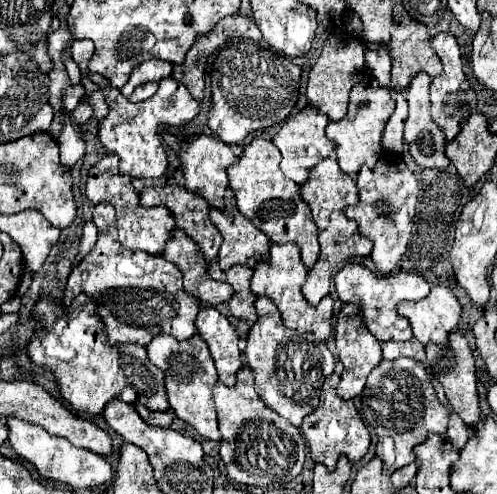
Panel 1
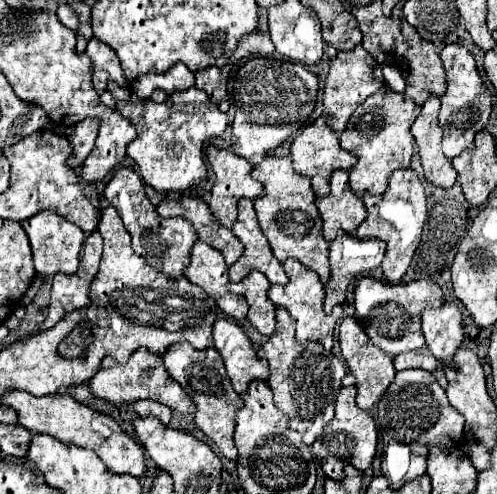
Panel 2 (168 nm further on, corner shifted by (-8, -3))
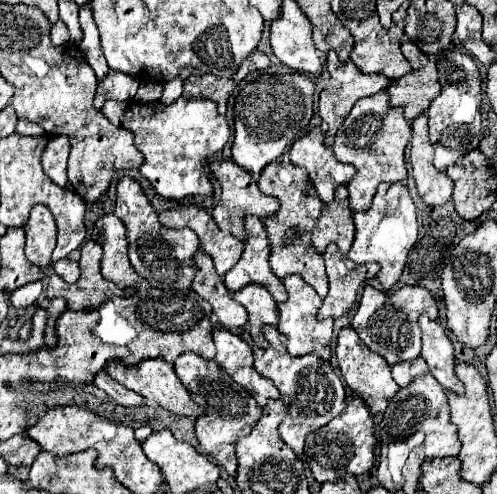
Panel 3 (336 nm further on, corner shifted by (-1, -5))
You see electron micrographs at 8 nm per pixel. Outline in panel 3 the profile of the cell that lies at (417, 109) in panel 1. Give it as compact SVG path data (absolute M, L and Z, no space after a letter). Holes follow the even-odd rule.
M427 114L417 116L417 120L411 122L411 130L413 130L413 140L411 140L409 162L413 168L417 192L425 204L441 206L451 200L453 182L447 178L445 172L433 166L433 146L427 134Z

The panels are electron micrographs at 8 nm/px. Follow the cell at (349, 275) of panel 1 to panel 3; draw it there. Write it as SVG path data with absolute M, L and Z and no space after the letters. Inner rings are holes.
M365 286L351 328L369 350L381 354L389 364L397 364L401 360L413 360L421 352L421 330L417 324L421 312L427 312L433 320L437 318L435 298L423 286L403 286L393 292L381 292L373 286Z

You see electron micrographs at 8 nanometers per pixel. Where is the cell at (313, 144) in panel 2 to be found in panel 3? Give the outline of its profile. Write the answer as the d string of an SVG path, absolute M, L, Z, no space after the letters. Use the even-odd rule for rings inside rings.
M313 128L303 138L295 140L289 150L291 162L309 172L309 178L319 194L319 198L329 204L333 200L333 192L341 184L349 184L355 176L355 168L349 164L341 164L331 148L323 144L323 130Z

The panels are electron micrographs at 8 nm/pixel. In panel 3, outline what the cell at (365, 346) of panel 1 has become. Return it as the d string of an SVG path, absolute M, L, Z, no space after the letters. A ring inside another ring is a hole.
M341 328L339 336L337 336L335 354L337 354L339 368L341 368L341 374L343 374L343 380L347 382L347 386L361 396L361 400L367 404L371 414L383 412L387 408L389 400L393 398L393 394L399 390L395 380L391 378L391 368L385 362L385 358L381 358L379 354L371 352L365 344L361 344L361 340L353 328Z

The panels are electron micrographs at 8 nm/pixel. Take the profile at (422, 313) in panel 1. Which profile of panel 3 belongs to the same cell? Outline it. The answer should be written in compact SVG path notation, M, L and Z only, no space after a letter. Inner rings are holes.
M427 314L419 316L419 326L423 332L423 350L421 356L429 364L431 374L439 380L439 384L451 392L463 394L465 388L461 380L455 376L455 354L453 344L445 332L445 328L439 324L439 320L429 320Z

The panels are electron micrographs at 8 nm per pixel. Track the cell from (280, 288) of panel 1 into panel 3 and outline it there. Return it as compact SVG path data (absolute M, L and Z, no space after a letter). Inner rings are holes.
M297 274L285 276L283 284L287 288L289 298L285 302L277 304L277 310L279 310L277 328L287 336L289 354L291 356L305 356L305 354L315 352L323 360L329 360L329 356L331 356L329 342L331 342L331 332L333 332L333 320L323 320L323 322L317 320L317 310L321 306L321 296L317 296L317 292Z

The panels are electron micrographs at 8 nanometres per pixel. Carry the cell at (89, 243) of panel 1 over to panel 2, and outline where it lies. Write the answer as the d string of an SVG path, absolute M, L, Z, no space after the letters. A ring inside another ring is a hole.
M94 230L92 234L88 234L88 238L84 242L84 256L80 262L80 270L74 276L58 272L52 278L48 318L42 322L40 330L52 328L58 320L62 320L66 314L70 314L74 310L88 308L90 284L98 274L100 256L102 256L102 238Z

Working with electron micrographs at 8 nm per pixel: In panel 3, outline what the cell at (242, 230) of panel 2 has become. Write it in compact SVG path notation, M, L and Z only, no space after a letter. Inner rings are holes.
M245 216L245 250L239 262L225 274L225 286L229 292L235 292L247 284L265 286L277 302L287 300L287 290L283 282L273 274L269 266L269 240L265 236L263 224L255 216Z

